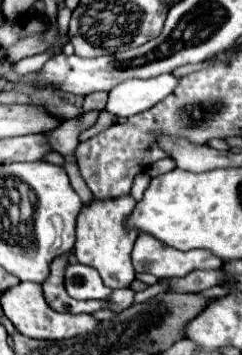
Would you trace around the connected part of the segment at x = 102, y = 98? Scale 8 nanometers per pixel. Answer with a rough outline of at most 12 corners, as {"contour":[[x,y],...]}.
{"contour":[[92,93],[84,99],[79,115],[90,109],[104,111],[106,93]]}

